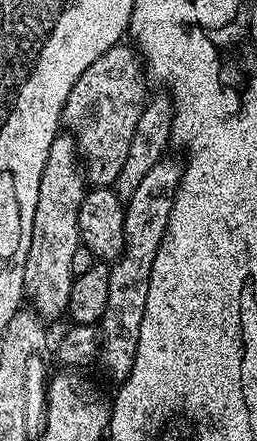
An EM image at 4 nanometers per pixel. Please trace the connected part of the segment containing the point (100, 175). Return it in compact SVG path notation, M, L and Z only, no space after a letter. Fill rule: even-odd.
M116 45L110 47L73 85L73 89L67 98L67 104L63 106L62 122L67 123L73 129L75 145L79 149L81 166L85 172L85 179L91 187L111 187L115 182L117 173L121 173L121 165L125 165L125 157L129 157L129 141L133 141L133 133L137 129L137 117L141 117L145 106L143 99L143 79L145 83L145 71L141 66L141 60L136 48L131 45Z

